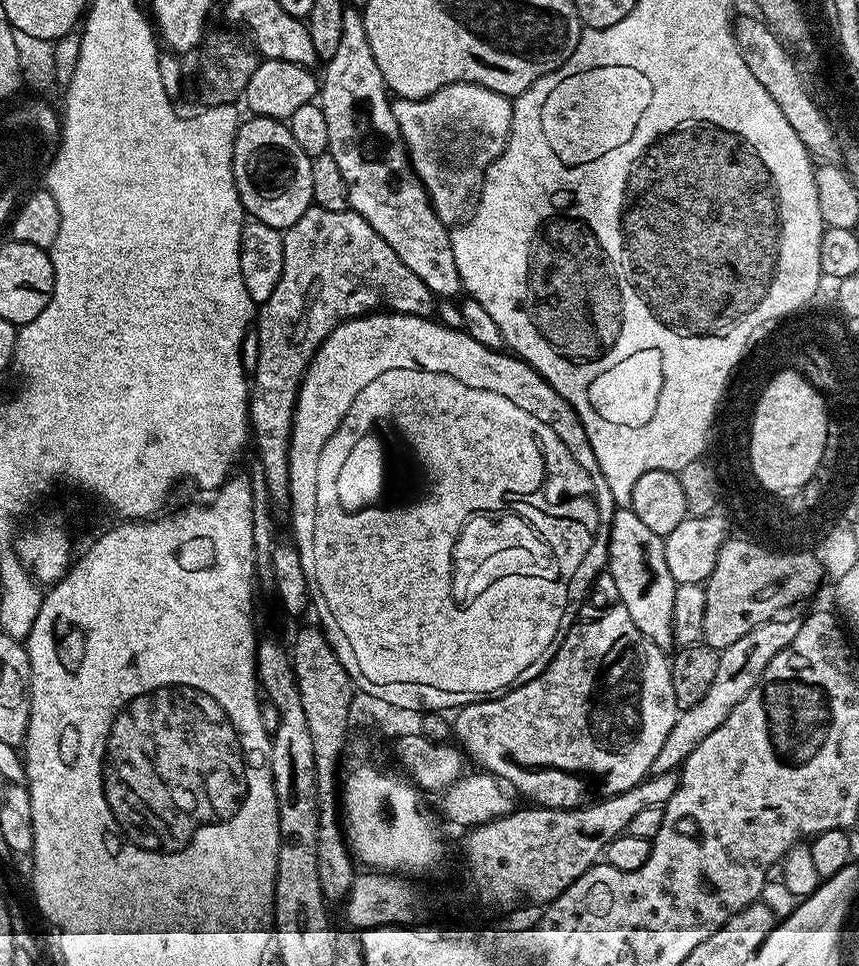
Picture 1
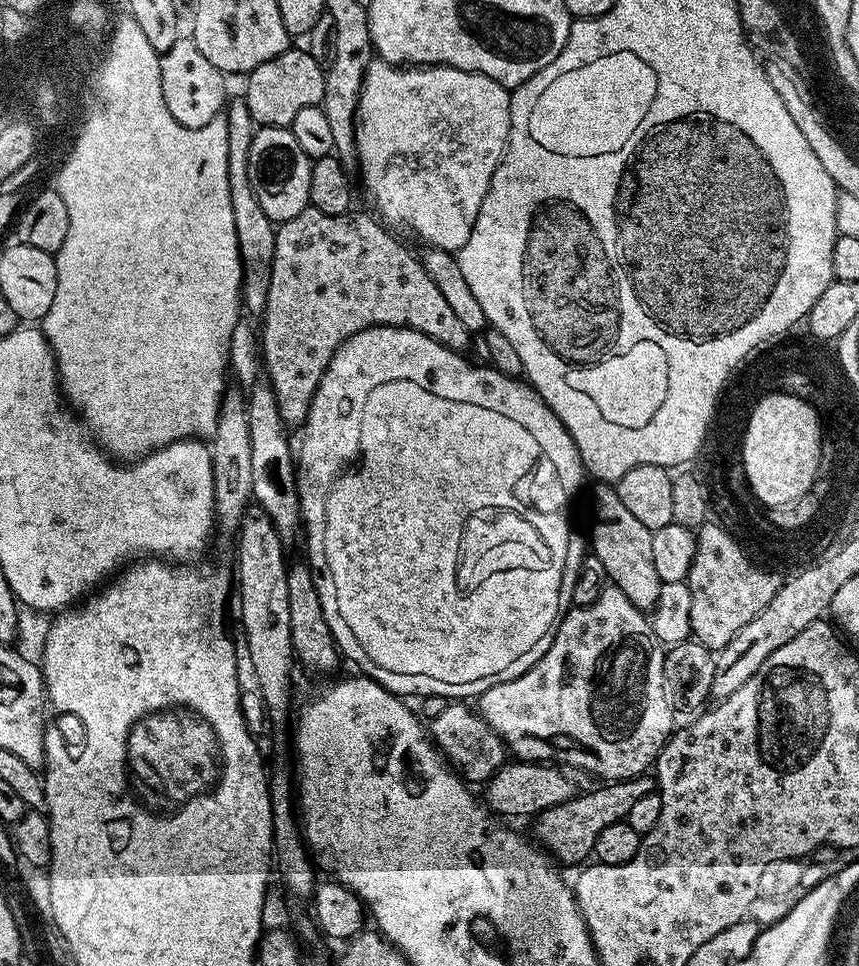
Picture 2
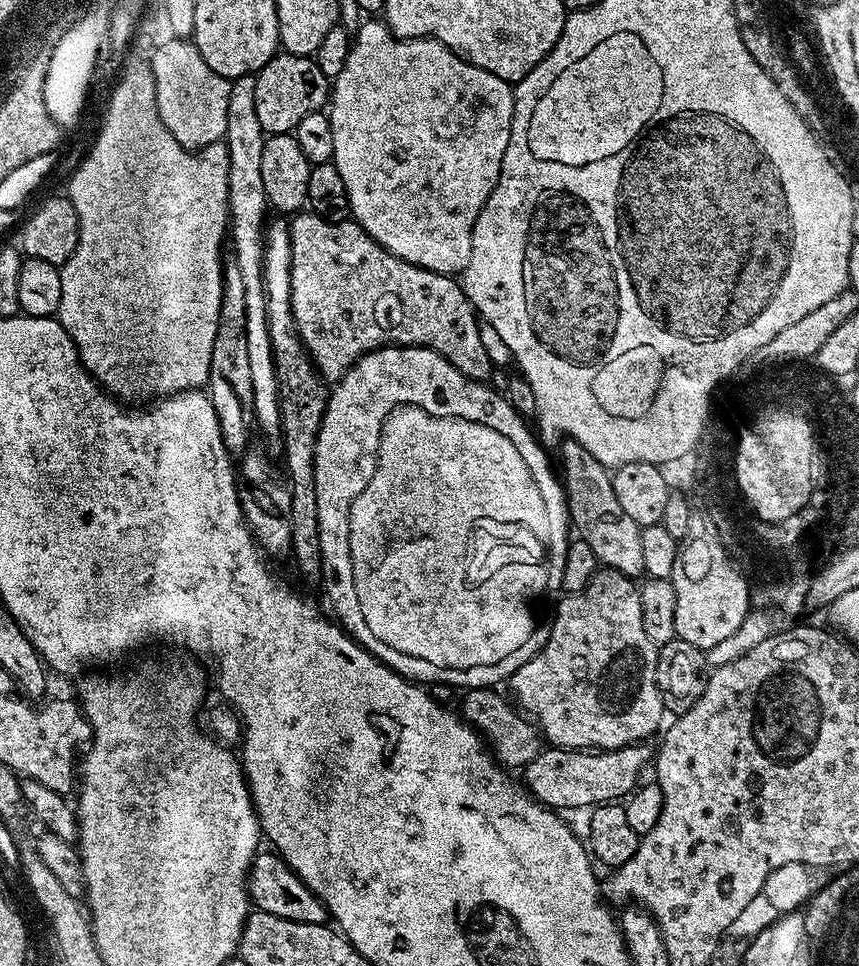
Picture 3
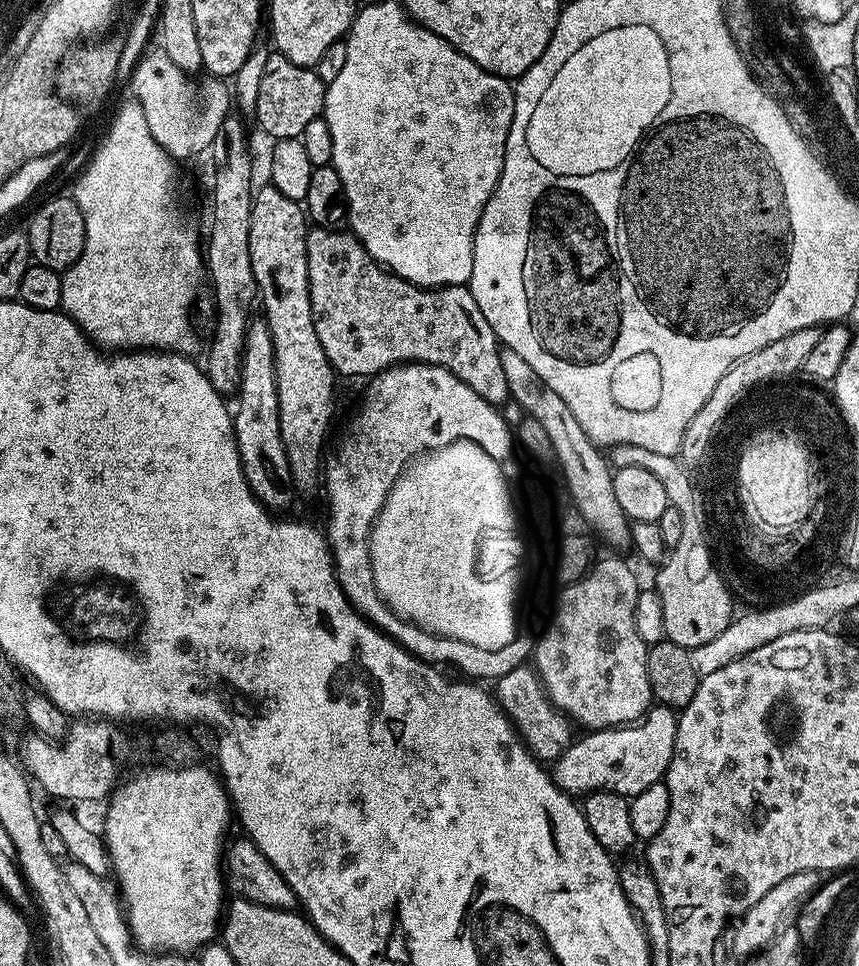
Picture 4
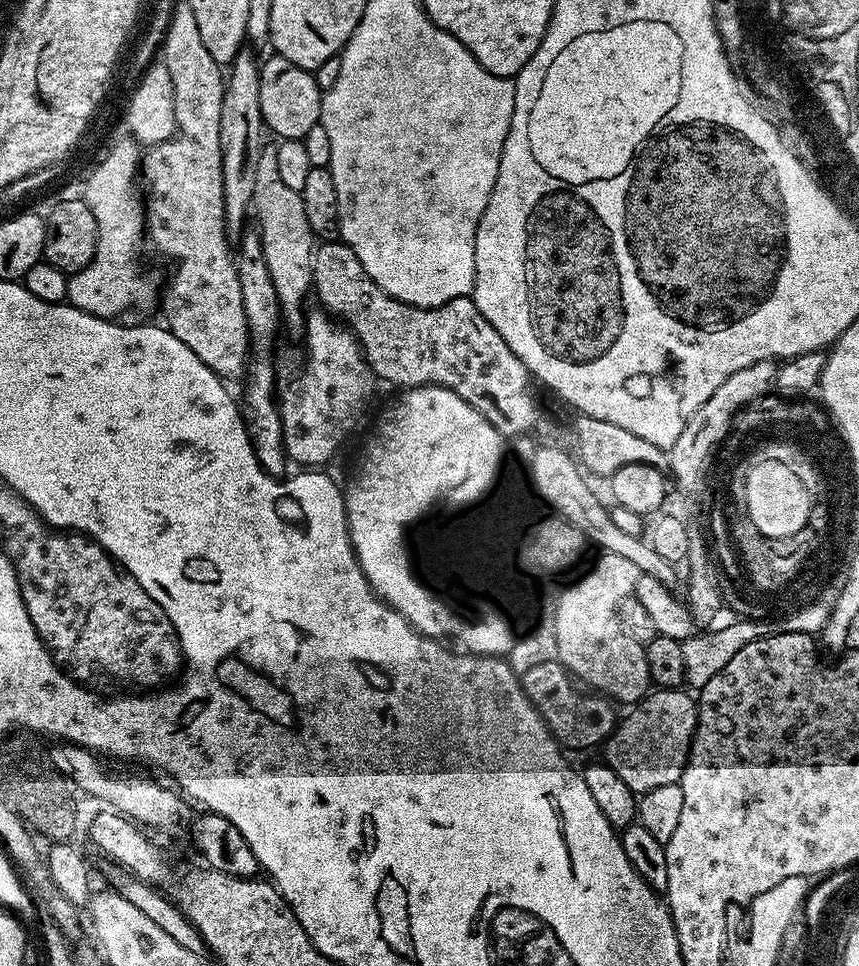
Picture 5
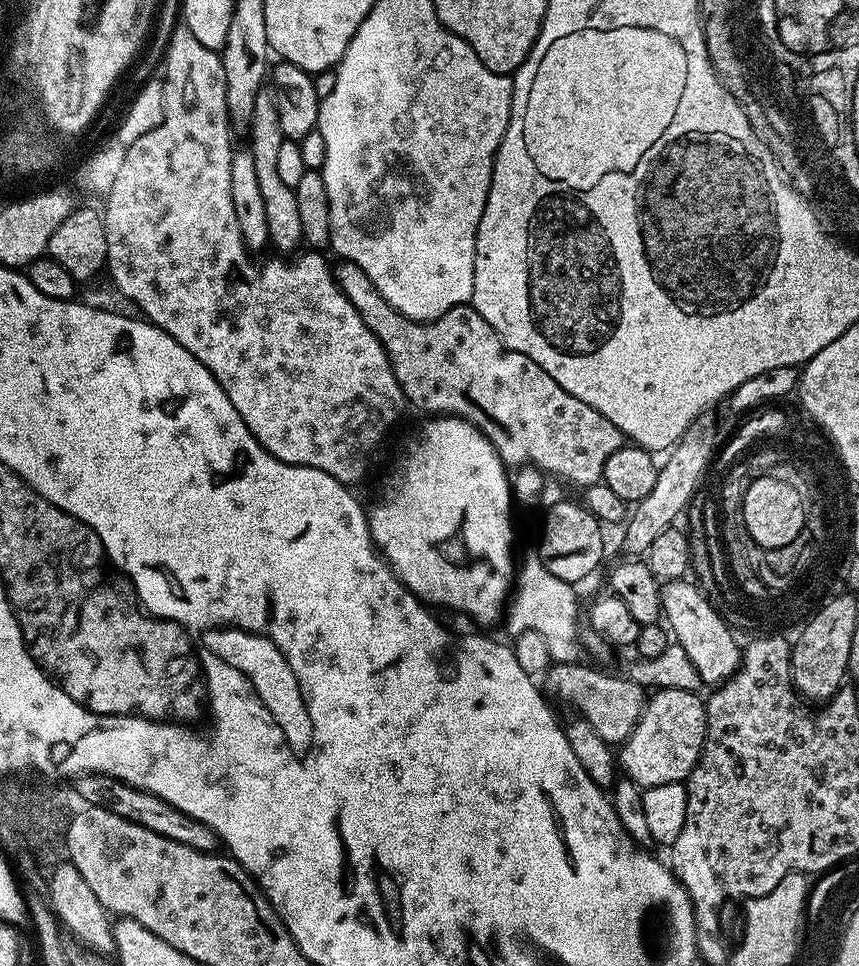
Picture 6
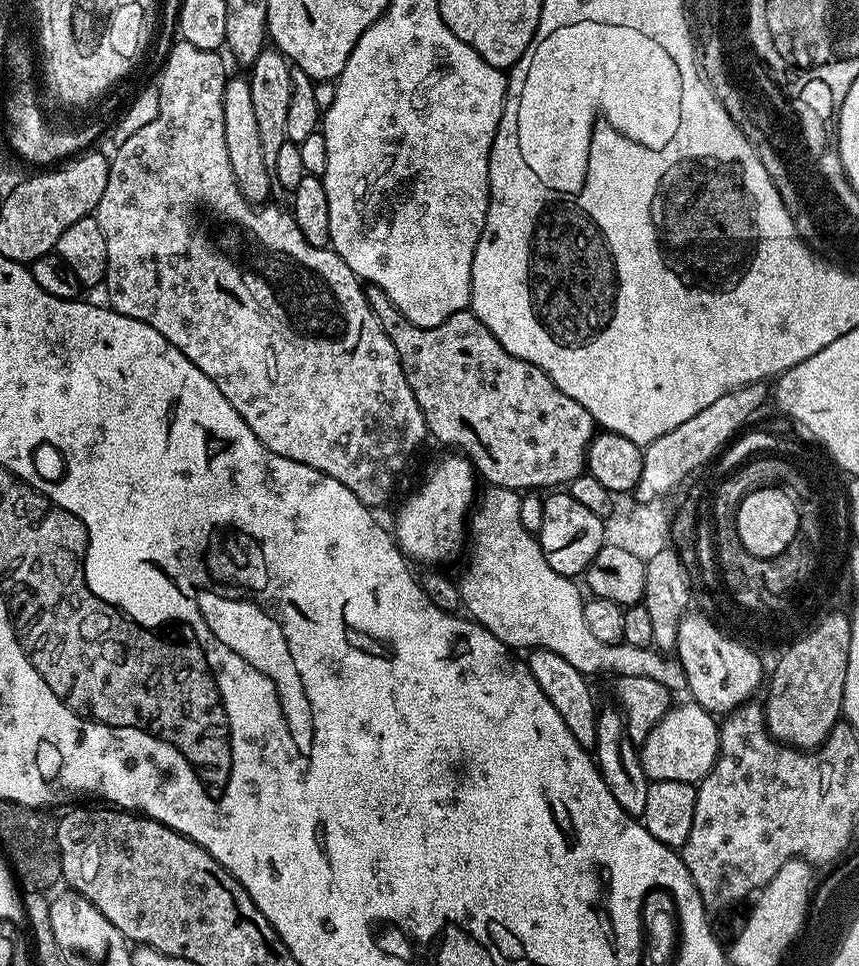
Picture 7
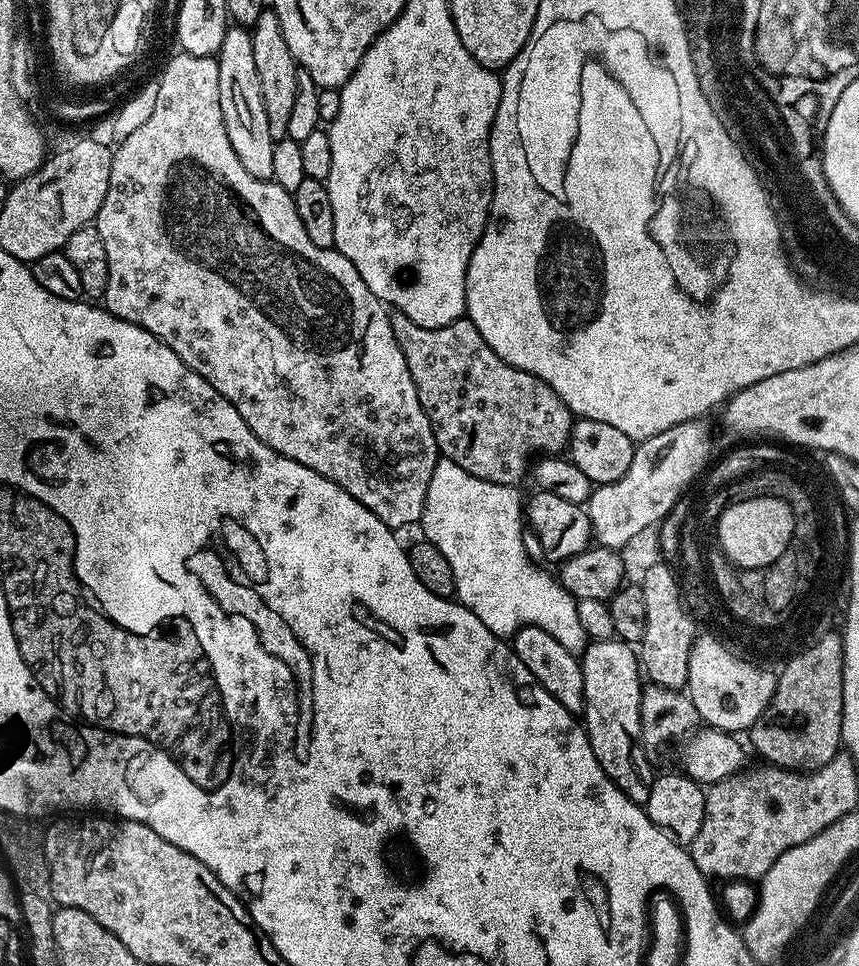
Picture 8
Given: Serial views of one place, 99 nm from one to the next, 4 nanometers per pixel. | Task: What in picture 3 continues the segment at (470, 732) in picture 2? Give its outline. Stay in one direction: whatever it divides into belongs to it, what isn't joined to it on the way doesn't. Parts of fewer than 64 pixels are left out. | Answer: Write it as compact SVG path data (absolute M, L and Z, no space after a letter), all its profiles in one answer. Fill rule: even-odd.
M473 686L463 693L459 711L465 724L475 728L484 738L496 763L505 770L522 770L542 751L540 729L507 695L492 686ZM464 711L464 712L463 712Z

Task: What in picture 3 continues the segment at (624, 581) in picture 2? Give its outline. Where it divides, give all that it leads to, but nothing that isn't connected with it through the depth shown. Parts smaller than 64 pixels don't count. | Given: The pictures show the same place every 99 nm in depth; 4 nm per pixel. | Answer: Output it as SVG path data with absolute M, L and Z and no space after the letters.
M565 439L563 443L560 448L560 468L564 471L562 487L568 506L568 519L575 535L594 550L603 567L613 568L633 578L639 577L644 572L641 526L634 522L634 518L629 518L618 503L612 485L612 472L576 440Z

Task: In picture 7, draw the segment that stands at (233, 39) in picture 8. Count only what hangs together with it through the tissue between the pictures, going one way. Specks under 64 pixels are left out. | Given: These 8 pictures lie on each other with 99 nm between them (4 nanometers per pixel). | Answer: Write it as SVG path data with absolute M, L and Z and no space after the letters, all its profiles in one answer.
M233 75L224 87L222 114L226 126L226 154L230 157L230 170L234 170L234 182L238 182L242 198L257 206L267 205L268 195L271 194L272 188L274 189L274 177L272 169L266 166L266 158L262 158L262 141L258 139L258 125L250 98L250 86L243 75Z

